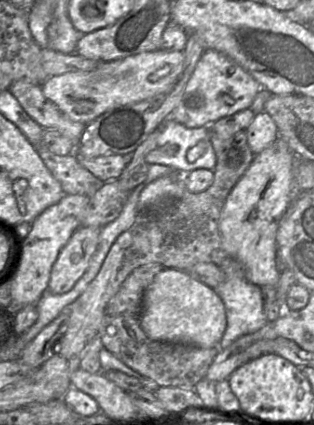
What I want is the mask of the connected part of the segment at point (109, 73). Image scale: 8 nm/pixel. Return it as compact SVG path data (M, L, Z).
M159 49L100 63L92 71L55 75L47 78L41 88L43 95L69 119L87 125L107 111L168 92L181 76L184 61L183 51Z

